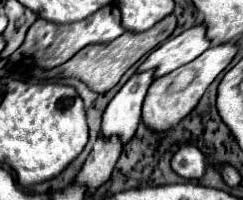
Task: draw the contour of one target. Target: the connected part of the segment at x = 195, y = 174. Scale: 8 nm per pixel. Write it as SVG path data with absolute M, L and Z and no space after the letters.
M185 145L173 155L171 167L177 175L185 179L199 179L205 173L205 157L197 147Z

